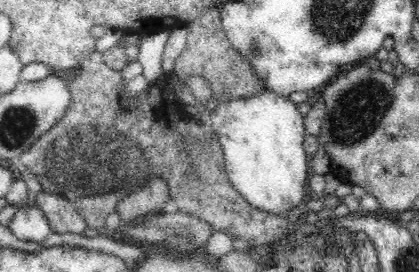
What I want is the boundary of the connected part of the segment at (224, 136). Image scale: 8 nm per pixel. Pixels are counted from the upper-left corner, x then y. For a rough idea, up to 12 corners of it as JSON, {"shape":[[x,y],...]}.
{"shape":[[266,88],[206,122],[256,209],[308,199],[304,117]]}

